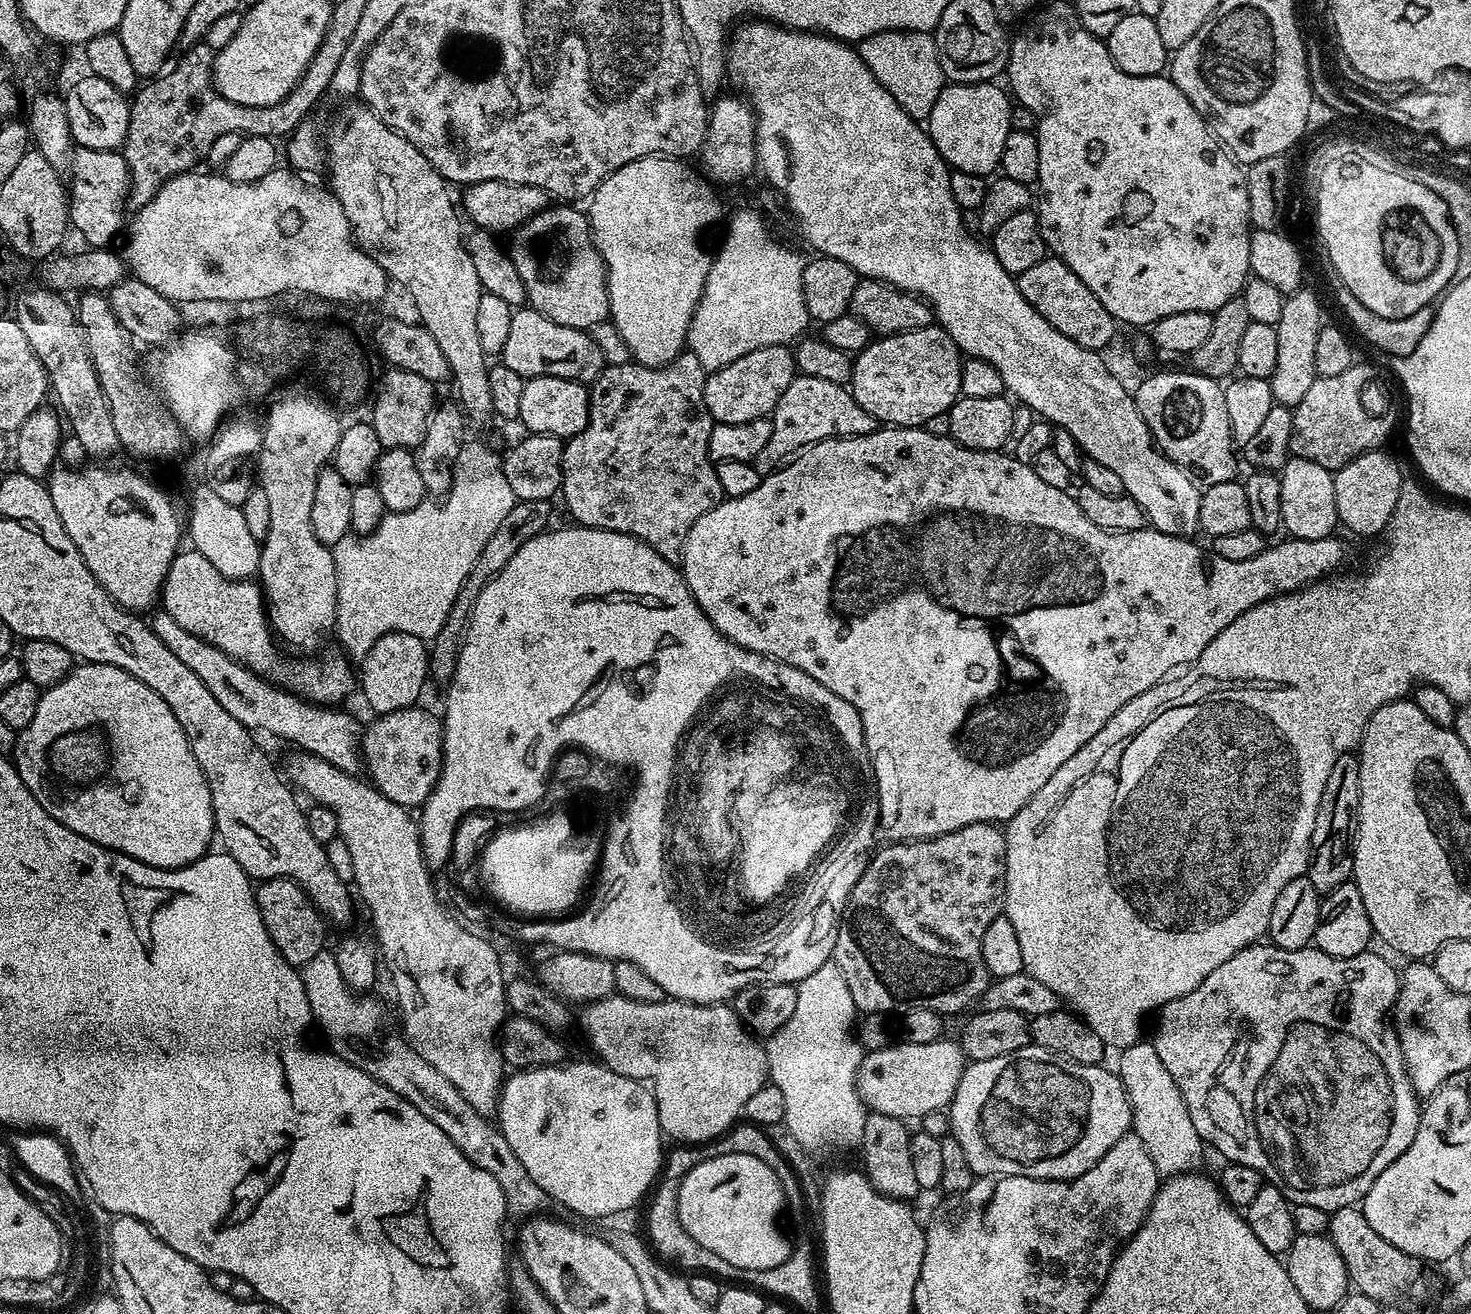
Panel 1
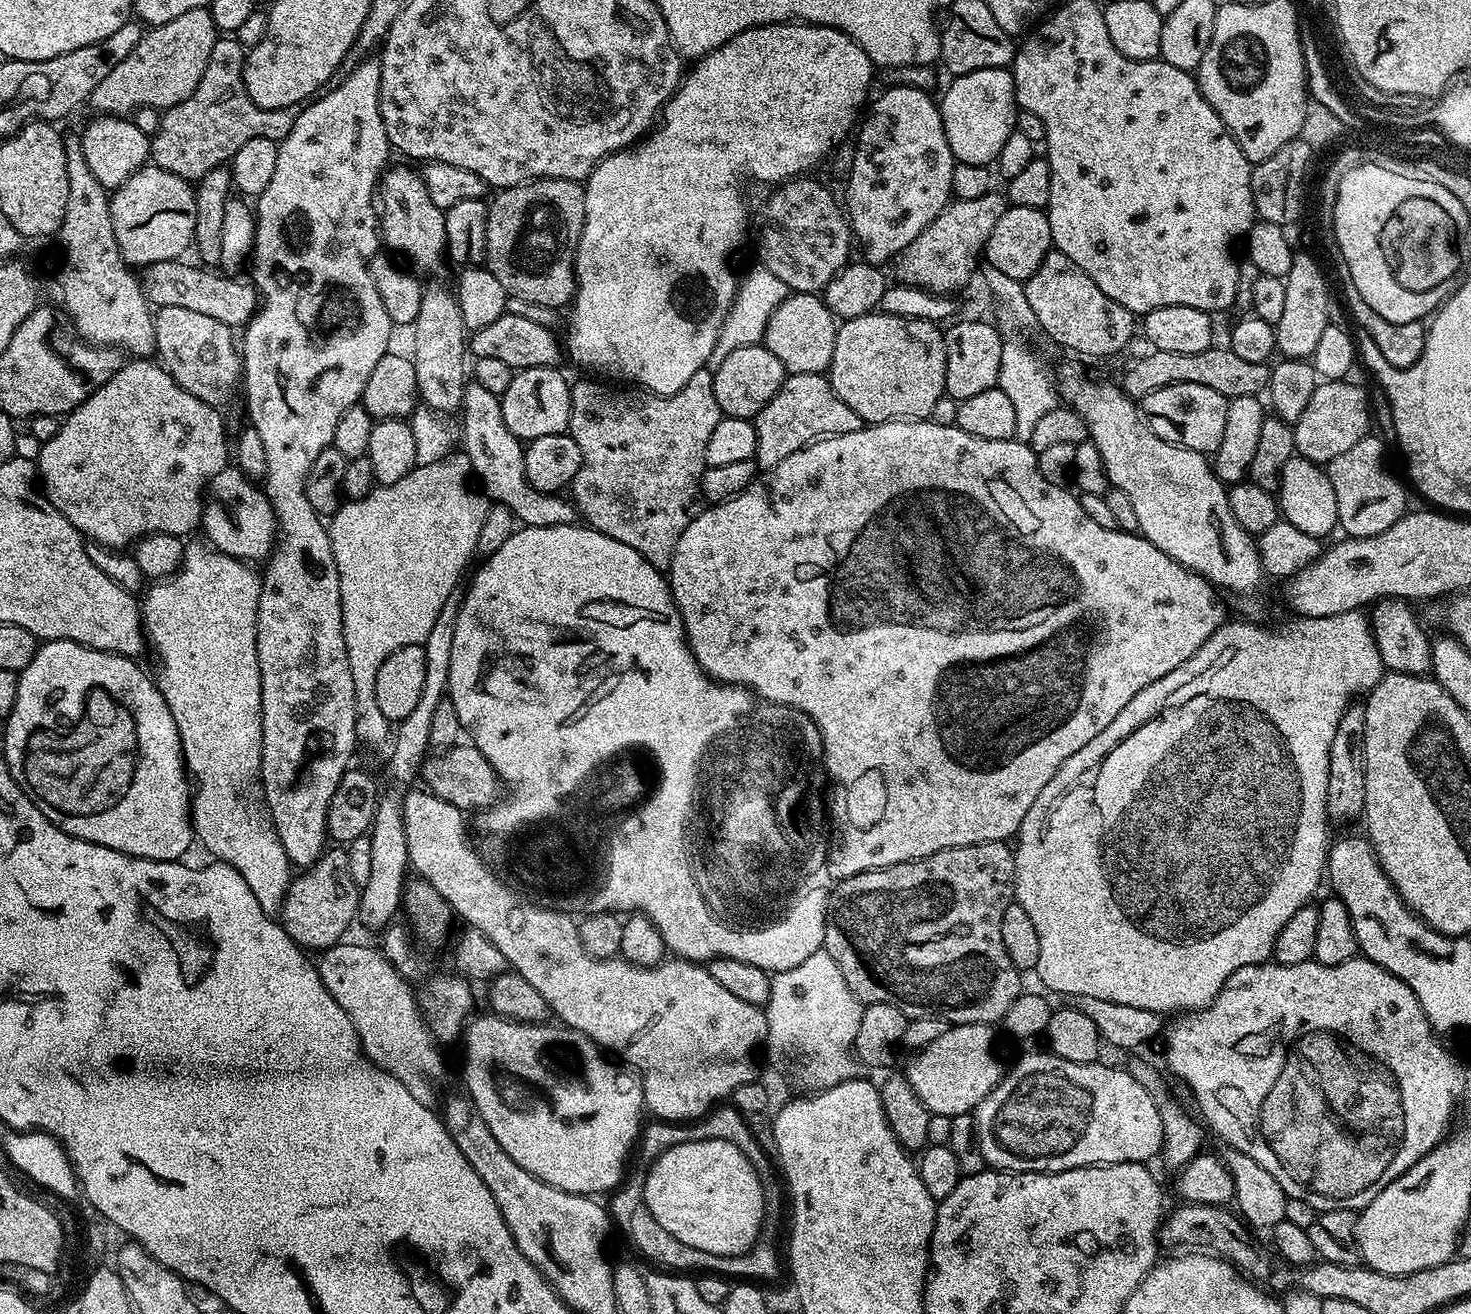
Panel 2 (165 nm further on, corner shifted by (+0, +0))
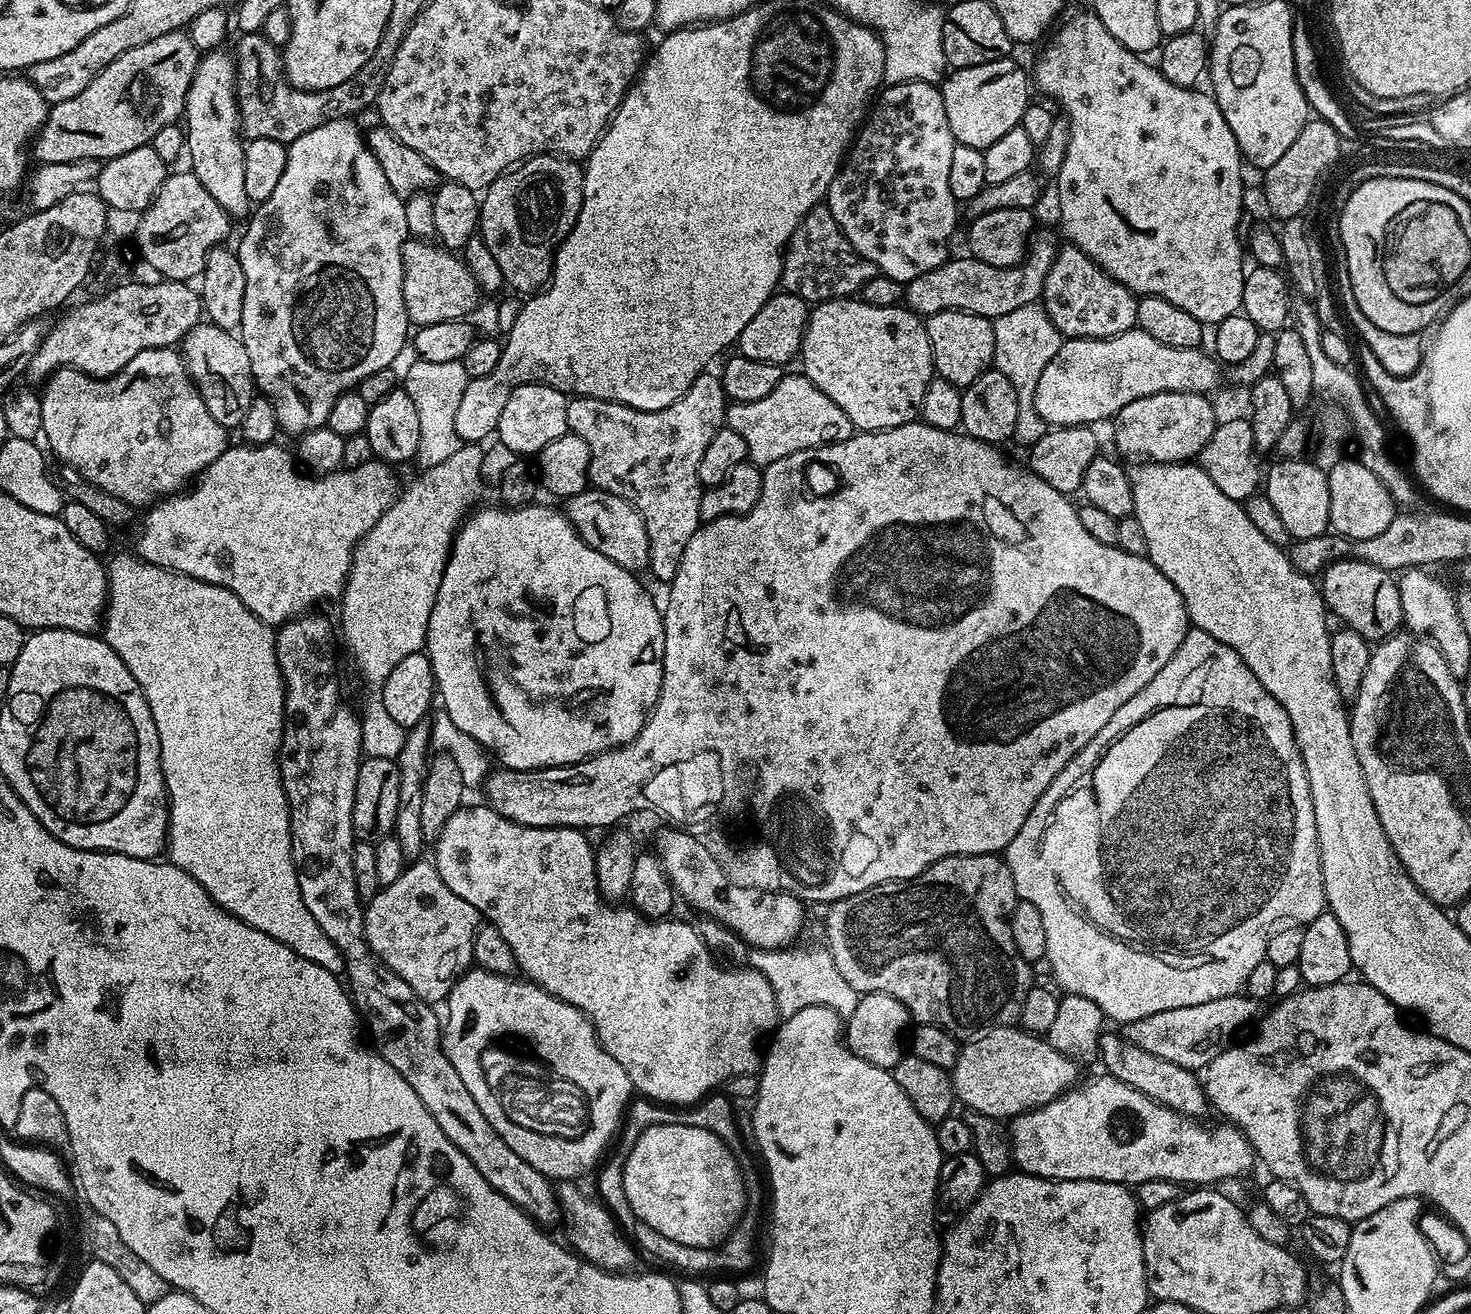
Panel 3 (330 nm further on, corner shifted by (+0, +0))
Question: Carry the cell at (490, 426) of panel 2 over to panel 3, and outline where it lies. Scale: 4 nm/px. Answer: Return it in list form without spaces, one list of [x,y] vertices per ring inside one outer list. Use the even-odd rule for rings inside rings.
[[[589,486],[584,491],[574,494],[570,502],[565,504],[568,505],[563,505],[562,511],[575,526],[582,542],[586,542],[586,546],[598,550],[598,554],[606,554],[606,558],[618,562],[618,566],[622,566],[628,572],[640,574],[647,569],[650,546],[646,538],[646,526],[638,510],[634,510],[630,502],[609,492],[603,492],[600,488]]]

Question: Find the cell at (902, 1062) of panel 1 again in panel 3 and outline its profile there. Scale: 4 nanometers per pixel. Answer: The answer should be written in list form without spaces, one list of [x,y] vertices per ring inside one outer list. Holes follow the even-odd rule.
[[[1006,1024],[988,1026],[985,1029],[984,1036],[976,1036],[969,1044],[965,1043],[961,1047],[958,1062],[950,1070],[952,1089],[956,1091],[957,1101],[961,1105],[965,1104],[965,1109],[986,1114],[995,1120],[1007,1121],[1064,1095],[1077,1083],[1077,1061],[1054,1050],[1054,1046],[1050,1046],[1043,1035],[1025,1032],[1019,1026]]]

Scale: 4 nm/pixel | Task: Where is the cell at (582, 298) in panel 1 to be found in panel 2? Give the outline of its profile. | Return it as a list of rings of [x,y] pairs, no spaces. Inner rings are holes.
[[[546,178],[502,188],[488,204],[486,267],[502,282],[509,297],[563,309],[576,294],[576,251],[584,225],[584,184]]]

